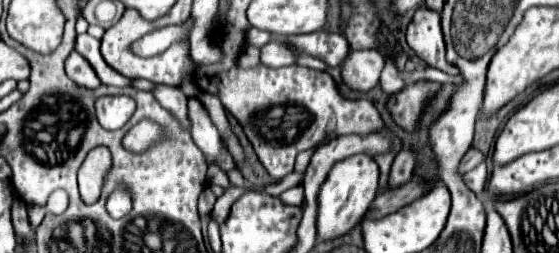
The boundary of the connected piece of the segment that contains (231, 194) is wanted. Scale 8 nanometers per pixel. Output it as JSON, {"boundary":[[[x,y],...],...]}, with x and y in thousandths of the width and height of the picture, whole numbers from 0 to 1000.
{"boundary":[[[410,739],[392,787],[388,787],[388,802],[385,802],[385,818],[381,818],[381,834],[377,834],[377,858],[388,874],[388,881],[399,881],[403,866],[406,866],[406,850],[410,850],[410,818],[420,802],[420,787],[428,787],[438,755],[445,755],[445,747],[438,747],[438,739]]]}

